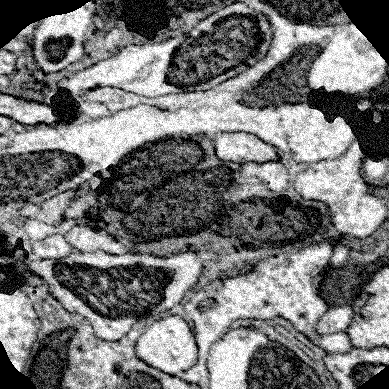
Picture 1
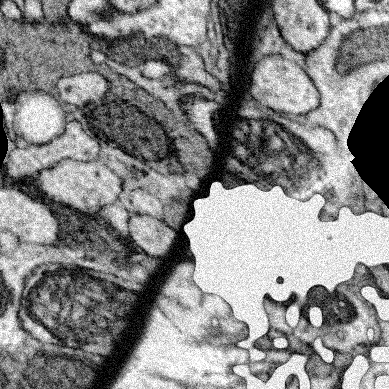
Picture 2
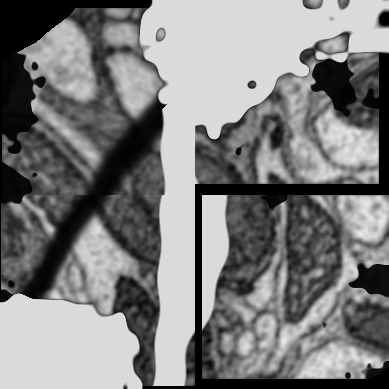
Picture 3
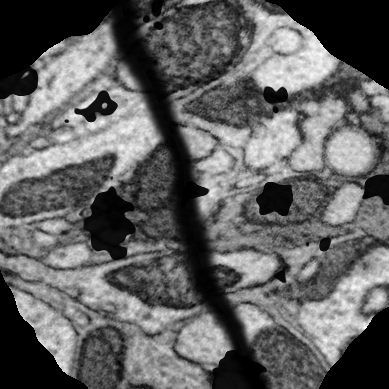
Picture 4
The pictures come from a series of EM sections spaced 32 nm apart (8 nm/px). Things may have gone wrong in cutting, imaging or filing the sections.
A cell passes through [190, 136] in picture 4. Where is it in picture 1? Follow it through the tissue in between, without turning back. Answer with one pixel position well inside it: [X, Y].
[240, 147]

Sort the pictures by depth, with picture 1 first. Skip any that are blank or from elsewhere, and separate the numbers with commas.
1, 3, 2, 4

